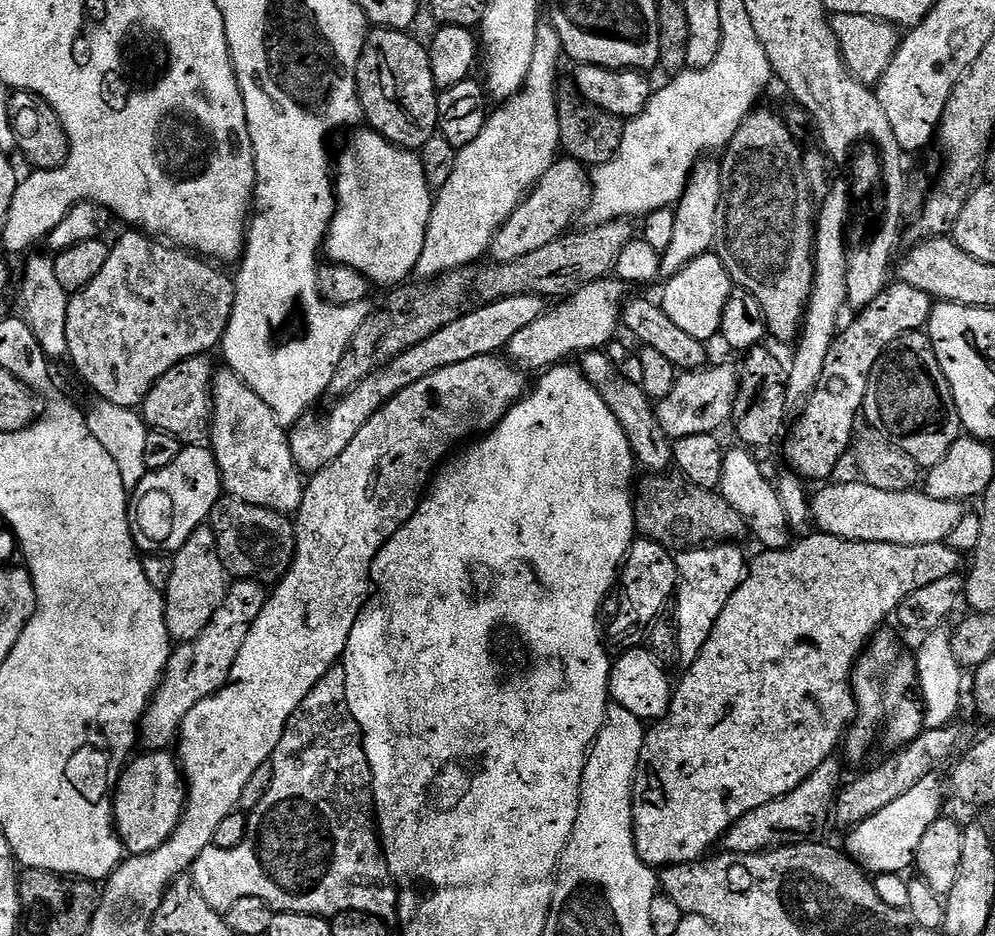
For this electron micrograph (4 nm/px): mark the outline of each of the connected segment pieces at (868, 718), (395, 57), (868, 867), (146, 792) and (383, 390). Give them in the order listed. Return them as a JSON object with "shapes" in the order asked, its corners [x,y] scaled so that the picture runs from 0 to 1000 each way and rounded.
{"shapes":[[[[885,673],[872,685],[871,692],[856,717],[856,740],[860,743],[860,768],[850,783],[850,799],[856,812],[864,812],[876,799],[880,781],[892,774],[896,797],[908,797],[930,781],[929,753],[922,747],[921,702],[905,689],[901,679]]],[[[378,28],[371,33],[370,37],[366,41],[366,52],[364,53],[362,65],[358,72],[358,95],[362,101],[362,118],[365,127],[368,129],[368,132],[370,128],[369,136],[373,138],[373,140],[378,141],[384,147],[388,147],[393,154],[399,154],[401,158],[421,160],[428,156],[428,152],[432,152],[434,145],[439,144],[442,130],[440,126],[440,109],[442,105],[438,89],[436,88],[436,79],[432,79],[432,62],[430,61],[429,50],[427,50],[425,46],[422,48],[416,40],[410,37],[414,36],[401,30],[383,30]]],[[[938,827],[927,831],[927,835],[921,837],[916,844],[911,844],[911,848],[907,848],[907,853],[894,857],[894,861],[882,865],[882,870],[874,870],[874,874],[870,874],[866,879],[861,880],[859,885],[851,890],[852,899],[846,902],[847,909],[851,910],[858,922],[864,924],[869,932],[877,937],[912,933],[912,927],[916,928],[921,922],[923,904],[926,902],[931,887],[935,887],[935,882],[939,882],[939,878],[946,875],[948,869],[945,866],[949,863],[951,838],[950,834],[948,838],[943,830],[944,828]]],[[[149,801],[144,806],[129,813],[113,848],[117,891],[125,902],[126,911],[135,915],[149,912],[168,900],[185,873],[187,854],[187,834],[178,809],[169,801]]],[[[514,316],[504,321],[492,321],[481,326],[483,329],[475,328],[467,332],[456,344],[444,348],[432,361],[420,365],[412,374],[400,378],[400,382],[387,389],[379,397],[373,397],[360,412],[356,412],[347,423],[341,424],[338,432],[327,444],[314,444],[308,442],[292,458],[289,475],[295,485],[297,499],[306,506],[317,506],[324,503],[352,472],[356,472],[356,464],[372,451],[375,442],[386,433],[392,431],[404,417],[416,412],[424,404],[444,395],[448,391],[456,391],[456,387],[472,387],[472,382],[481,380],[496,380],[506,377],[511,371],[513,361],[533,348],[547,332],[549,325],[541,316]]]]}

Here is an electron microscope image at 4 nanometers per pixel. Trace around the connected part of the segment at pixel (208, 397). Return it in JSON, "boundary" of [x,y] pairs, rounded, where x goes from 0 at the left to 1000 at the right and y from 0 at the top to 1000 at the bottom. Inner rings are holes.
{"boundary":[[[208,379],[193,380],[179,387],[175,395],[167,395],[163,404],[147,421],[143,433],[145,452],[150,458],[158,457],[167,464],[175,464],[182,475],[204,475],[210,469],[213,455],[213,404],[215,392]]]}

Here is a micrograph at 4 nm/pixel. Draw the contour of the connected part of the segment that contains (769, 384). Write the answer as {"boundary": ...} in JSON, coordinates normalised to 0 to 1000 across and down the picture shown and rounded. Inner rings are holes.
{"boundary":[[[772,370],[752,373],[747,381],[748,390],[743,390],[744,416],[738,429],[735,456],[740,456],[740,466],[745,475],[753,480],[768,479],[776,474],[789,460],[788,440],[792,434],[792,400],[790,389],[783,385]]]}

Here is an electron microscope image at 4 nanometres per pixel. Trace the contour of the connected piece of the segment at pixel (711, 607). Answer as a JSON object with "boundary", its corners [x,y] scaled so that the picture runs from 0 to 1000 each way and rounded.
{"boundary":[[[720,579],[715,583],[705,583],[687,588],[679,594],[679,607],[683,610],[683,623],[677,638],[679,645],[679,676],[683,683],[684,710],[696,709],[706,699],[706,690],[710,690],[710,682],[718,673],[722,665],[722,656],[734,643],[734,639],[742,630],[750,614],[750,597],[744,585],[733,579]]]}

